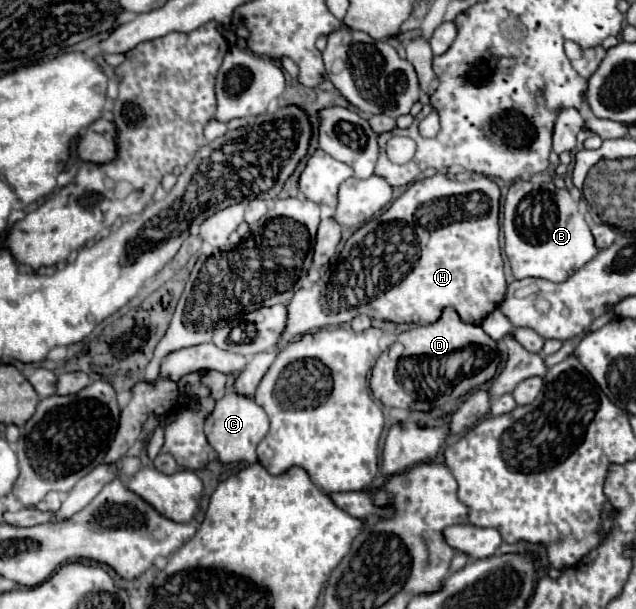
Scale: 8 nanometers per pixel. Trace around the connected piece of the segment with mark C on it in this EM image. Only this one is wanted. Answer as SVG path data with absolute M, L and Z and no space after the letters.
M228 391L214 407L212 415L206 419L206 437L210 445L216 449L218 459L222 463L234 461L248 461L256 463L256 447L268 433L268 415L266 411L254 401L254 397L244 397L236 391Z

